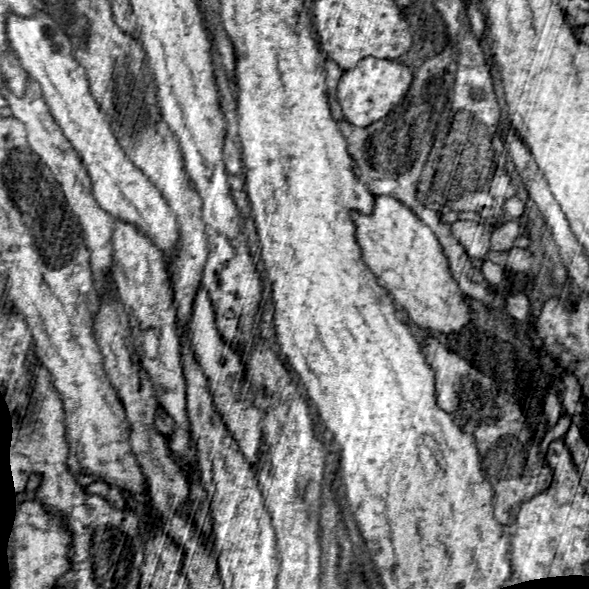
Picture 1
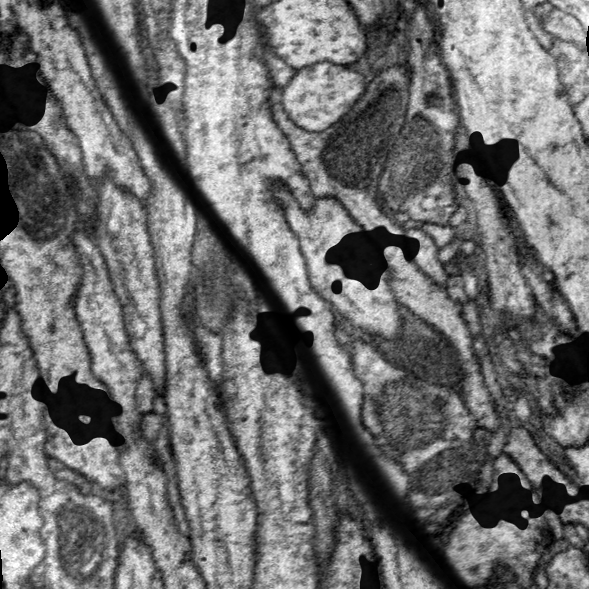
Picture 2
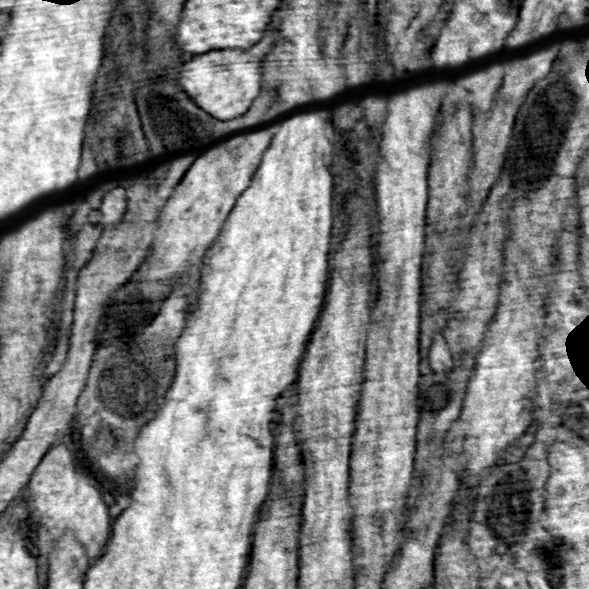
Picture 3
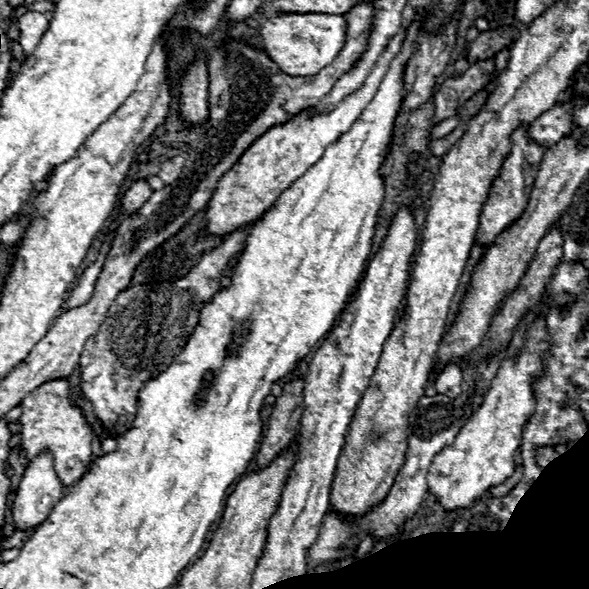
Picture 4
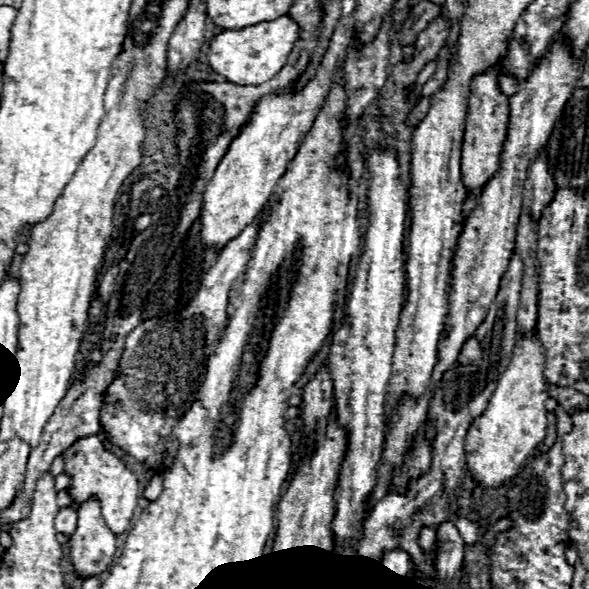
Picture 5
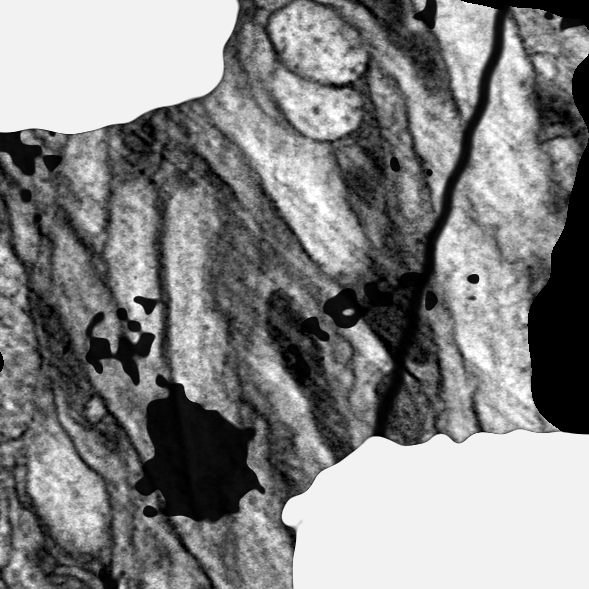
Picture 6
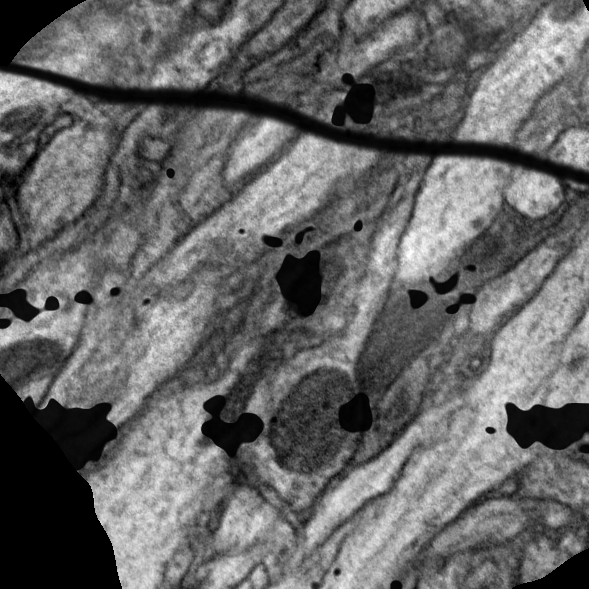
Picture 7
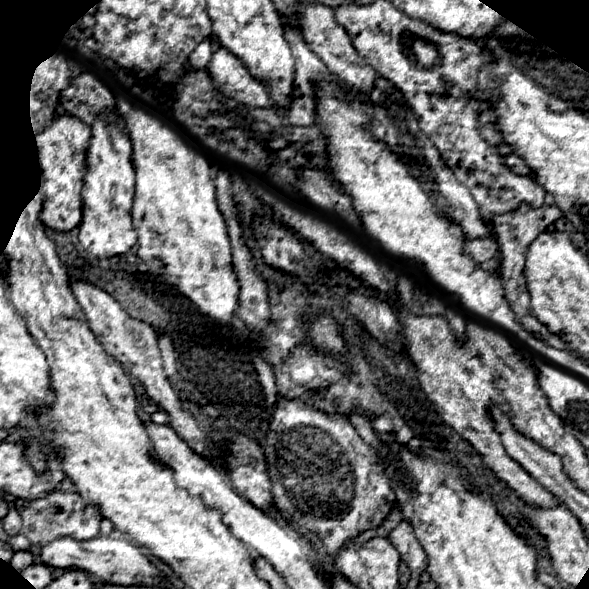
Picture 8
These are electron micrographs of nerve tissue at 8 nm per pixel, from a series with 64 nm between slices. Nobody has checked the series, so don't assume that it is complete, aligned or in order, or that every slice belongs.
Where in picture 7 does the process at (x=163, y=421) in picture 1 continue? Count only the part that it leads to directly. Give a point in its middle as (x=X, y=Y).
(x=157, y=150)

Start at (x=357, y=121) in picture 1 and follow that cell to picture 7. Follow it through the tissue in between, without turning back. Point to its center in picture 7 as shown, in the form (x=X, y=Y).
(x=534, y=190)

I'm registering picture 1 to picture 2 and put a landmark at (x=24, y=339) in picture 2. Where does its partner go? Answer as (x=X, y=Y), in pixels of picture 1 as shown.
(x=43, y=358)

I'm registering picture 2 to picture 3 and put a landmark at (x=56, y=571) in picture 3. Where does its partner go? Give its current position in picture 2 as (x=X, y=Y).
(x=515, y=586)

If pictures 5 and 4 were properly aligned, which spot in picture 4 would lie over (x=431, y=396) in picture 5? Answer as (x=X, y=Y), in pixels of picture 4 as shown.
(x=402, y=418)

